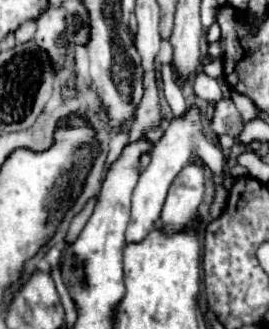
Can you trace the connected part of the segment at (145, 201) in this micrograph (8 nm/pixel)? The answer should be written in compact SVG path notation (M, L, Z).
M189 106L185 110L183 116L179 118L171 118L165 126L163 136L157 140L157 144L153 146L151 152L151 162L149 166L141 172L141 178L133 190L133 202L131 202L131 222L127 226L127 242L141 242L141 238L145 238L145 234L149 234L149 230L153 228L153 222L159 220L167 190L173 182L173 178L181 172L181 168L193 158L199 156L205 166L211 168L213 174L217 174L217 178L223 180L223 188L229 192L231 186L235 184L235 176L229 170L223 170L223 154L219 148L209 144L209 138L205 134L205 114L201 112L199 106Z

